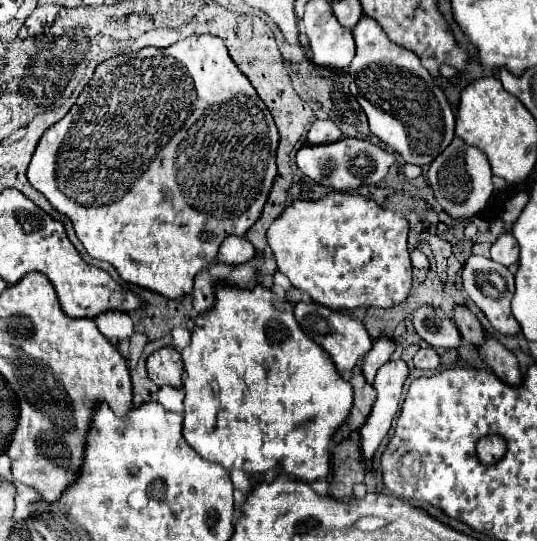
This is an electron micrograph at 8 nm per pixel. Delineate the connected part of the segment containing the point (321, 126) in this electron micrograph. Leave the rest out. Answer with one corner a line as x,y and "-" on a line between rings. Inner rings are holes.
314,121
308,135
310,145
322,145
322,143
334,143
336,139
342,139
342,131
334,121

